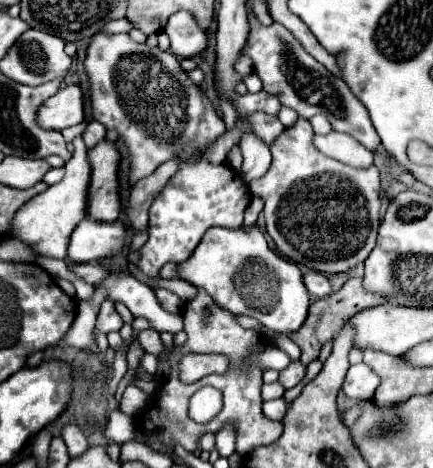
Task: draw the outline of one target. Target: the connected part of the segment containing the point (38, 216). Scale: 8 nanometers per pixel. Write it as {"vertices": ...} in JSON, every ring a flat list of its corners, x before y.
{"vertices":[[78,136,74,140,74,154,66,162,66,174,64,178,50,186,46,192,40,196,34,196,28,204,24,204,22,212,14,218,14,224,10,228,10,236,18,238,26,244,30,244,36,252,36,256,50,256,50,258,66,258,66,248,70,242,70,234,74,228,86,218,86,208,88,208,88,186,90,186,90,162,88,162,88,148]]}

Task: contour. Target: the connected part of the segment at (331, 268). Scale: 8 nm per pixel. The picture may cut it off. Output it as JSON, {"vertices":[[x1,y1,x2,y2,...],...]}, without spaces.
{"vertices":[[300,118,296,126,284,130,270,146,272,152,270,170,266,172,266,176,250,182,248,188,254,196,260,196,266,202,264,206,266,230,274,240,276,250,282,256,322,274,340,274,364,262,372,252,372,248,376,246,378,210,380,210,380,172,376,166,358,170,324,156,314,148,312,136,314,136,312,124,304,118]]}

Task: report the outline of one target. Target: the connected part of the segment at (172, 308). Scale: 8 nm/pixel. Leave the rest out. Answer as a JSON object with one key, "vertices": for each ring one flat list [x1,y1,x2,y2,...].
{"vertices":[[160,287,154,288,154,293,159,303,166,311,171,313,180,312,183,302,177,295]]}

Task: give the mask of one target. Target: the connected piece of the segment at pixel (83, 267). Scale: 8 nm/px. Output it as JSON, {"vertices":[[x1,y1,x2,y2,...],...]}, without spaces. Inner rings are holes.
{"vertices":[[72,264,70,270,72,270,80,280,84,280,84,282,88,282,88,284,96,284,98,280,106,278,106,274,108,274,108,270,106,270,104,266,100,266,100,264]]}

